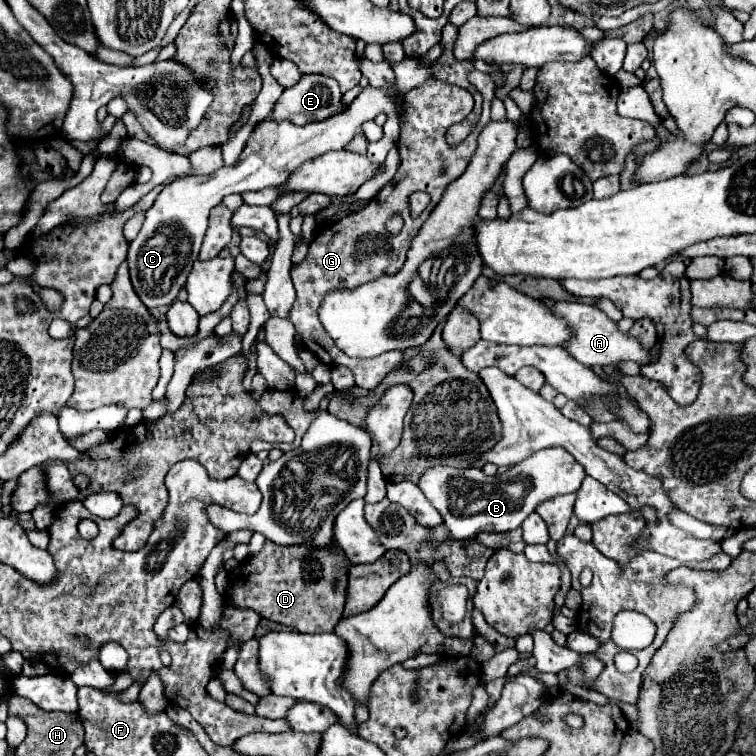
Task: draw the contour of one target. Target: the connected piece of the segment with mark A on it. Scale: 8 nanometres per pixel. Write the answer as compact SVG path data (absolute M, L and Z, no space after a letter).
M544 300L556 314L560 314L560 318L568 320L574 336L568 342L566 350L568 354L572 354L580 364L588 366L588 368L604 368L604 366L618 366L622 362L636 362L640 366L646 366L654 360L652 352L648 348L644 348L638 338L632 338L628 332L618 330L618 324L614 320L610 320L602 310L598 310L596 306L590 304L582 304L582 302L552 302L552 300Z

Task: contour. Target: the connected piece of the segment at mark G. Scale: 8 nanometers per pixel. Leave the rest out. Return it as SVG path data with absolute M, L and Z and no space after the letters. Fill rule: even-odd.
M428 80L424 86L416 86L416 90L410 90L406 94L406 112L402 112L399 117L400 136L398 140L398 150L400 150L400 168L395 176L385 185L378 194L376 200L372 200L364 210L346 216L334 224L342 224L342 228L334 228L334 224L322 228L316 238L310 244L308 256L304 262L292 268L292 282L298 292L298 298L292 306L290 320L296 328L298 334L302 334L302 346L310 350L316 358L320 358L324 364L344 364L348 366L355 377L355 384L365 389L371 390L376 387L392 368L396 368L404 356L400 350L384 352L378 358L370 360L360 360L360 358L348 358L340 348L332 342L328 332L318 320L318 306L324 298L324 294L332 288L356 288L364 282L370 282L382 274L396 274L404 262L406 262L406 252L410 248L412 238L418 234L420 226L428 218L428 212L434 210L434 206L440 202L446 186L454 182L462 172L466 170L474 150L476 150L476 140L482 132L482 128L490 122L490 102L484 102L484 112L478 120L476 130L470 132L470 136L458 144L458 146L448 146L446 144L446 130L452 124L462 122L474 108L474 100L468 90L440 82L440 80ZM412 192L428 192L430 194L430 204L426 210L418 216L410 216L410 206L408 206L408 196ZM392 214L402 214L404 218L404 228L400 234L392 236L386 232L384 224Z

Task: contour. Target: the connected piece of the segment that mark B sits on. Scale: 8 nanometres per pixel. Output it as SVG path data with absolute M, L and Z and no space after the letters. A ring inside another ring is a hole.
M554 446L538 450L524 462L512 466L508 472L496 476L486 476L478 468L434 466L424 470L418 488L444 516L444 524L448 526L450 536L464 540L480 532L508 532L518 528L540 502L558 494L576 492L584 476L586 472L576 462L576 458L572 458L572 454L568 454L562 446ZM518 490L522 490L522 494L516 494Z

